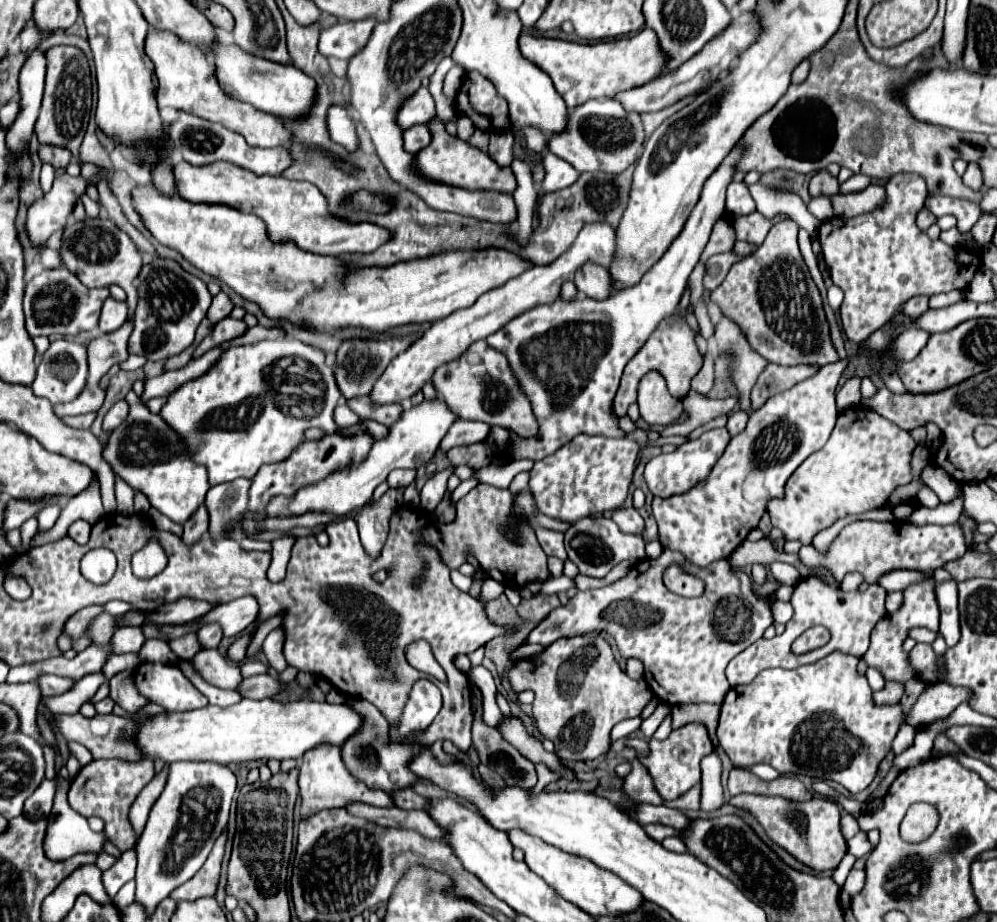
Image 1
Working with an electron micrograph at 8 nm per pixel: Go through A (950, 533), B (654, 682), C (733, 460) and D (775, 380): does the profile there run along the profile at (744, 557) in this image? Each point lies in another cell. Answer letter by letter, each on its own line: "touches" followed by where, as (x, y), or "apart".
A: touches (802, 563)
B: touches (732, 565)
C: touches (736, 547)
D: apart

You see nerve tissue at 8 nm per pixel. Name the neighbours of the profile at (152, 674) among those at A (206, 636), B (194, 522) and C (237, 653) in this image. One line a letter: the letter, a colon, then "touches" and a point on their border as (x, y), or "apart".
A: apart
B: apart
C: apart

